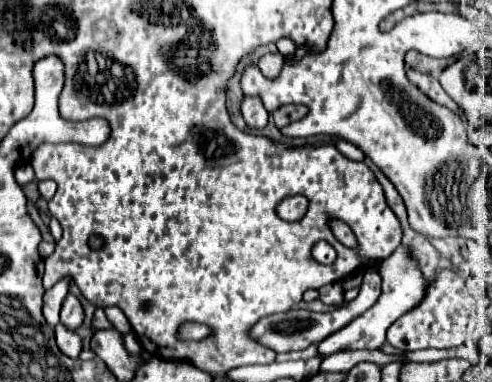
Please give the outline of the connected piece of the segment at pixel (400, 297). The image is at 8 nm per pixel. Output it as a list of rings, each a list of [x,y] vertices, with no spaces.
[[[400,246],[392,256],[388,256],[378,272],[382,274],[384,280],[384,288],[382,288],[382,296],[380,300],[362,316],[358,316],[356,320],[352,320],[352,324],[344,326],[342,330],[334,332],[332,336],[328,336],[326,340],[322,340],[318,344],[318,354],[320,356],[330,356],[334,352],[340,350],[376,350],[386,342],[386,330],[392,322],[396,322],[402,314],[406,314],[408,310],[412,310],[424,296],[426,290],[426,278],[420,274],[416,262],[410,258],[408,250],[404,246]]]

